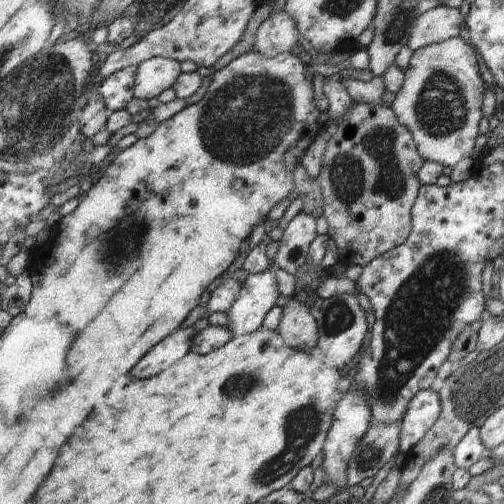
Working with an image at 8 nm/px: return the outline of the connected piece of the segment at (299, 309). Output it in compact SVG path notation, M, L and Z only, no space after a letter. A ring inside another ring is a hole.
M293 296L285 300L284 305L281 308L281 319L275 332L281 336L286 346L294 350L313 352L317 343L313 310Z

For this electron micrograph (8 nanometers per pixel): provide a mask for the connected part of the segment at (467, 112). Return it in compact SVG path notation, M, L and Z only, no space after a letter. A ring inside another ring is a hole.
M460 37L413 51L404 80L389 107L399 125L409 130L423 162L453 167L468 158L479 135L478 122L485 84L480 78L472 49Z

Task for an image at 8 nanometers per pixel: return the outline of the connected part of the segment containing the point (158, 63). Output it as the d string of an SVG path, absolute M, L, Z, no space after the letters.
M156 57L138 66L138 75L134 87L135 98L151 100L161 92L171 89L182 74L179 61Z

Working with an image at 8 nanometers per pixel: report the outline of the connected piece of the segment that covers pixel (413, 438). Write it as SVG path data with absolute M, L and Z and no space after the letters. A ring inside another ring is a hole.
M430 389L417 392L405 410L399 422L399 441L397 452L407 453L423 436L427 430L439 419L440 403L438 394Z

